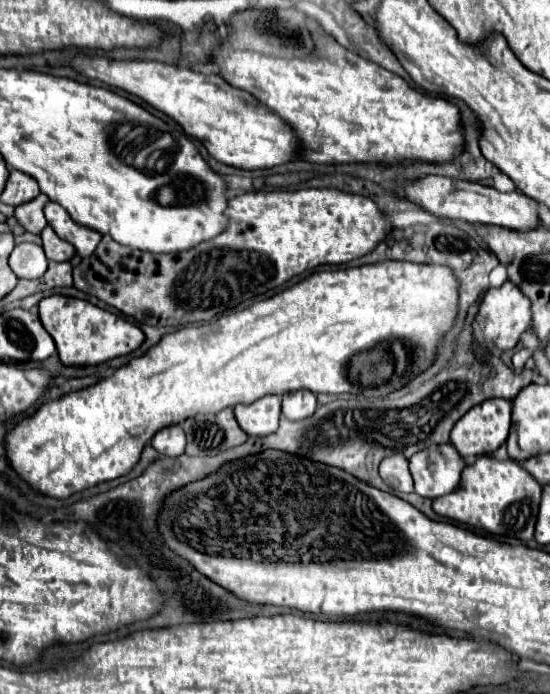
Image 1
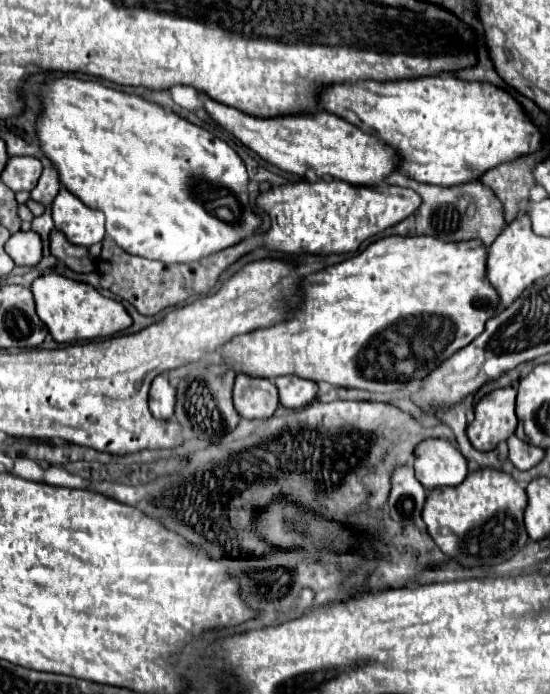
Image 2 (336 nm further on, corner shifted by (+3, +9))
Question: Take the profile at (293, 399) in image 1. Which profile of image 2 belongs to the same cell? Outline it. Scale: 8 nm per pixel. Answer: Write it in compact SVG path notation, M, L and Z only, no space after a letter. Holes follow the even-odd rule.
M284 375L278 377L274 383L280 391L280 403L288 409L298 409L308 405L318 393L318 385L314 381L302 379L298 375Z

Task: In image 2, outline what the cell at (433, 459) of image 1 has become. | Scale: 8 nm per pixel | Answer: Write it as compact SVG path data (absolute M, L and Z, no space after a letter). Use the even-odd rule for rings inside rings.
M424 439L414 449L416 479L428 487L458 485L468 475L468 465L458 447L446 439Z

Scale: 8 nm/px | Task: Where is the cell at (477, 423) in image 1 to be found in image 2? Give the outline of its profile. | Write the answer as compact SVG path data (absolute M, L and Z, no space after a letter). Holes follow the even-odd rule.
M504 387L484 395L476 403L476 417L468 425L466 435L474 449L492 451L500 441L506 441L516 429L514 413L516 389Z

